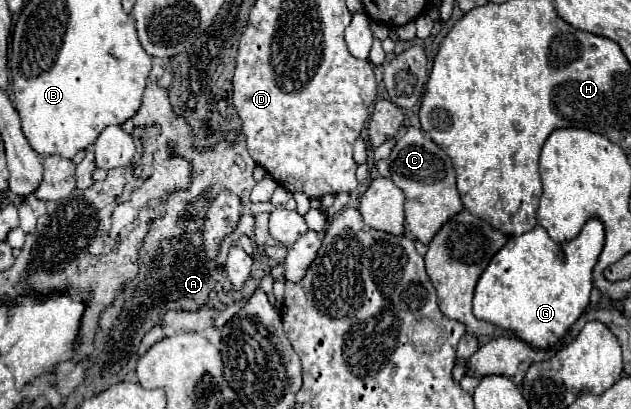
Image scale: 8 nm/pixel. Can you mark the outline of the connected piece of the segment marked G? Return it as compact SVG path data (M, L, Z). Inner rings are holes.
M597 218L587 222L581 234L565 244L551 240L543 226L509 238L477 280L473 314L513 332L529 346L545 350L557 344L589 304L593 288L591 270L597 264L603 242L605 232Z

